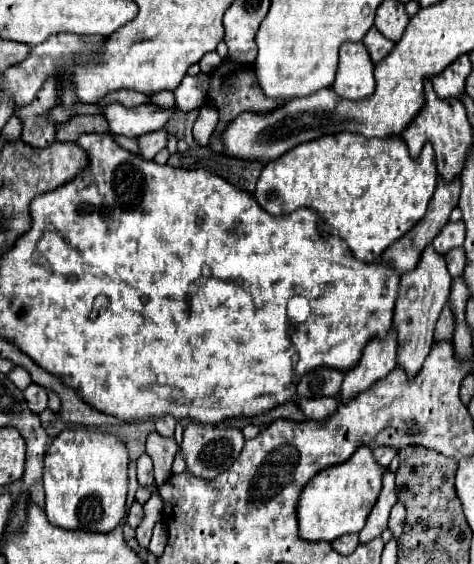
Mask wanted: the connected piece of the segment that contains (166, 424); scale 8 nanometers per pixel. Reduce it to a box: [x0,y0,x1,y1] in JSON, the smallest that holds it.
[155,416,177,436]

